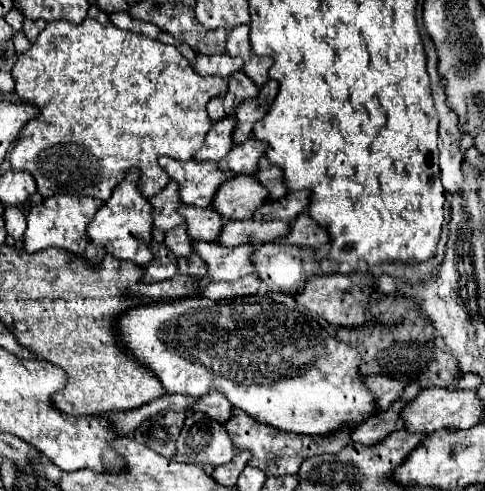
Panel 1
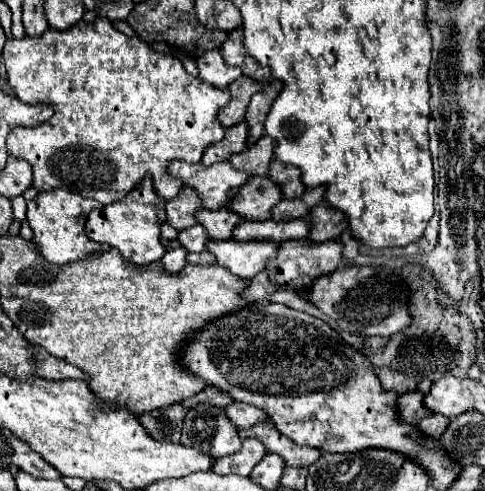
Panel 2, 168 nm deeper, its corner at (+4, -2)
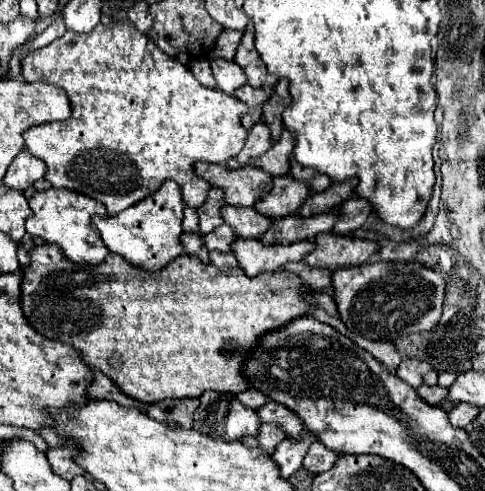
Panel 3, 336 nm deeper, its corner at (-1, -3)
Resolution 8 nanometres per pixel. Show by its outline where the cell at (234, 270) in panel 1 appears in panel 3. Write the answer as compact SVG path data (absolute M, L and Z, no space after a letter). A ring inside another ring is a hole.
M236 240L232 244L232 252L240 264L240 268L248 276L258 276L262 272L278 270L286 262L300 262L308 252L312 252L312 240L302 240L288 246L268 246L260 240Z

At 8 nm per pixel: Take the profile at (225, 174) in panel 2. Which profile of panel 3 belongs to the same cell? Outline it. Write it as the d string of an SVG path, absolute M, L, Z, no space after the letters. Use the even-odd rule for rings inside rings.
M196 164L196 174L208 180L212 186L222 188L226 202L232 206L254 206L260 196L272 186L272 176L256 166L244 166L230 170L226 164Z

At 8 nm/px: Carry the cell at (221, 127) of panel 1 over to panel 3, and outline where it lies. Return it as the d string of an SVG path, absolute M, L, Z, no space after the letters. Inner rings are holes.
M260 120L248 134L248 140L244 144L244 148L240 150L238 156L234 156L232 160L228 160L228 168L236 170L236 168L242 168L246 164L250 164L252 158L258 158L262 156L264 152L268 152L268 148L272 146L272 140L270 140L270 130L268 126Z

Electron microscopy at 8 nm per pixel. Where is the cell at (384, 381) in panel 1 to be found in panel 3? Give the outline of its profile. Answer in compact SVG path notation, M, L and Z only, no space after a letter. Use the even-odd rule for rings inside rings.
M418 358L402 360L396 376L402 378L404 382L408 382L412 388L418 388L420 384L430 384L430 386L438 384L438 372L432 368L432 364L422 362Z

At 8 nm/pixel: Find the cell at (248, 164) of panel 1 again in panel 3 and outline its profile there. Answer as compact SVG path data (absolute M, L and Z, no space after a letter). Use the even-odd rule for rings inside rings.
M284 130L282 138L264 156L256 158L254 164L272 176L284 176L288 174L288 168L290 168L290 156L292 156L294 144L296 142L292 140L292 134Z

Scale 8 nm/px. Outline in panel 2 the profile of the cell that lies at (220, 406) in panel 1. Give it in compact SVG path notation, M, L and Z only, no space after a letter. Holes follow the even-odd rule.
M233 401L231 405L227 405L225 415L235 423L237 429L247 429L247 427L255 425L257 421L267 421L267 413L263 413L261 409L257 409L253 405L239 403L239 401Z

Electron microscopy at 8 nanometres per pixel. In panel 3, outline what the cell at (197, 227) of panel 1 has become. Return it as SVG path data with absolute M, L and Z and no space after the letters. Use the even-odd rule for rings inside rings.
M226 206L222 208L222 216L226 224L230 224L238 238L260 238L270 226L272 218L256 212L254 208L240 208L240 206Z

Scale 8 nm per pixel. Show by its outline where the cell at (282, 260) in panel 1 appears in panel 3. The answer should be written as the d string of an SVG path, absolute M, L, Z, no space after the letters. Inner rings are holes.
M320 234L316 236L316 250L310 252L304 262L310 266L328 266L332 270L342 266L364 264L370 256L378 252L378 244L372 240L362 240L354 236Z

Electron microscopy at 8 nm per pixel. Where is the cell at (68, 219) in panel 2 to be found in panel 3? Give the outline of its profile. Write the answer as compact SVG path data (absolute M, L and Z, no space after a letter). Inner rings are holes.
M48 188L44 192L36 192L30 198L30 210L32 210L32 216L26 220L26 230L32 236L40 236L48 244L60 246L64 250L66 258L76 264L104 262L108 248L100 240L100 234L96 232L96 228L92 224L92 216L106 214L104 204L100 204L94 198L88 198L84 194L72 192L68 188Z

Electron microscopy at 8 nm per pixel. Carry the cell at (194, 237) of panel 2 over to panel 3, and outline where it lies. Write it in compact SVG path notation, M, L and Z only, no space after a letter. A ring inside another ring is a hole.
M224 224L222 228L216 228L214 232L204 236L208 250L218 250L218 252L230 252L232 250L232 242L236 238L238 238L236 232L228 224Z

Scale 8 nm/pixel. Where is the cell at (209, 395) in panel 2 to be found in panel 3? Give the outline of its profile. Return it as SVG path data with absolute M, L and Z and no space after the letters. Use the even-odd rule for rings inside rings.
M246 390L246 392L240 392L238 394L238 398L240 398L240 402L242 404L246 404L248 408L262 408L266 402L268 402L268 396L264 396L260 390Z

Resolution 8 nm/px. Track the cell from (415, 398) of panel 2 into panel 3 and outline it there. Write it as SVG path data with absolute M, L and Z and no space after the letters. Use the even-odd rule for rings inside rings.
M422 384L420 388L416 388L416 392L428 404L436 404L436 406L442 406L446 402L446 396L448 396L448 388L442 388L442 386L426 386L426 384Z

